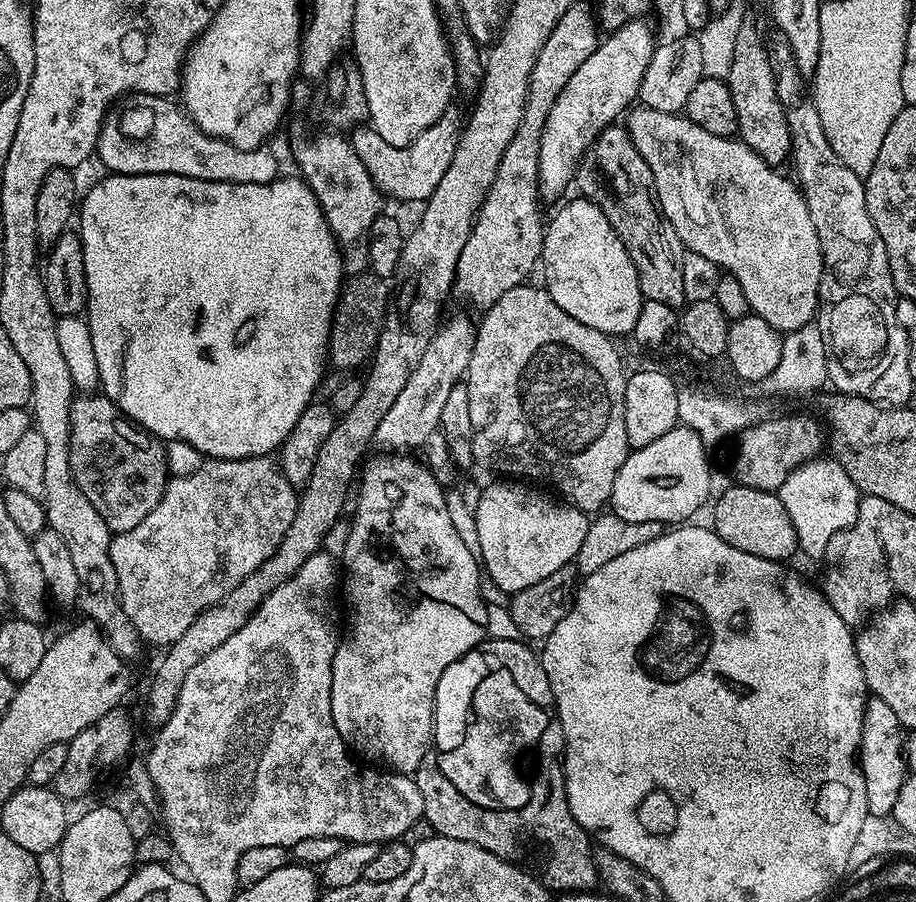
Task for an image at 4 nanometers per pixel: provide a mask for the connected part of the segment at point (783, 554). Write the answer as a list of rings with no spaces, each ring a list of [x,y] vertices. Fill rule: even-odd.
[[[732,484],[719,496],[714,506],[712,528],[728,545],[755,557],[786,562],[798,550],[797,532],[779,495],[773,491]]]

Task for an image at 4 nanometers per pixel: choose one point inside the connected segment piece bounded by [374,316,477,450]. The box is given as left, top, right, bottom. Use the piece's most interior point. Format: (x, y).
(412, 420)

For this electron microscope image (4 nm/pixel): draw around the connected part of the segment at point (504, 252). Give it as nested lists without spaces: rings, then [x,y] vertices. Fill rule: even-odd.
[[[574,2],[566,14],[558,18],[558,26],[554,26],[550,38],[546,38],[546,46],[542,46],[542,54],[538,54],[534,62],[534,70],[528,79],[528,97],[522,122],[518,122],[518,130],[510,146],[506,146],[506,154],[502,154],[494,186],[490,186],[476,214],[470,238],[456,267],[455,295],[469,300],[479,310],[487,310],[502,298],[502,294],[506,294],[506,290],[525,283],[528,275],[535,268],[537,271],[541,263],[546,227],[546,216],[540,213],[542,197],[538,178],[538,146],[542,126],[546,126],[546,118],[550,110],[554,110],[554,102],[558,102],[562,86],[570,82],[570,74],[574,74],[574,70],[578,70],[578,66],[582,66],[582,62],[594,54],[601,41],[597,17],[588,13],[586,5]]]

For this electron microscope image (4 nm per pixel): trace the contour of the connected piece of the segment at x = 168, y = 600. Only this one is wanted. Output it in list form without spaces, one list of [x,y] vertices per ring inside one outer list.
[[[251,456],[245,460],[205,459],[194,474],[172,476],[162,498],[134,530],[113,535],[108,553],[118,582],[120,609],[136,627],[141,641],[167,646],[178,642],[186,630],[207,608],[221,604],[230,590],[271,558],[284,541],[298,503],[297,489],[281,474],[268,456]]]

